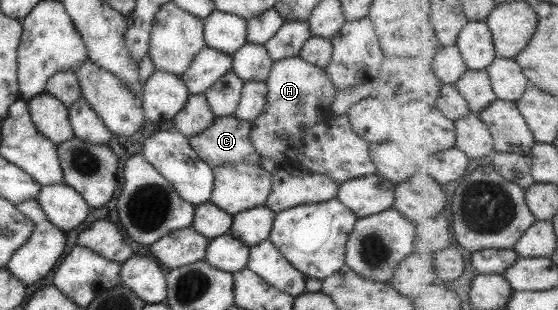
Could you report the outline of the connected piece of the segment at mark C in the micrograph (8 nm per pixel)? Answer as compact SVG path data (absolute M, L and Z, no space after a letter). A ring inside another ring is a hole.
M234 115L216 118L212 126L188 137L190 147L210 169L233 163L259 165L260 156L249 140L250 122L238 120Z

